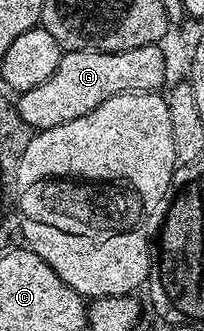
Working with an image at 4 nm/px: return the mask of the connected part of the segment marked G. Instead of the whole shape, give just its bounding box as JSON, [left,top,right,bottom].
[16,44,165,131]

